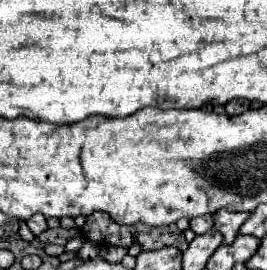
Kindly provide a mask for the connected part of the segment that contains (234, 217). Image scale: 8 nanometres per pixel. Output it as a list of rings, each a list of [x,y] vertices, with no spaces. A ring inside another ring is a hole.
[[[218,210],[214,214],[214,228],[224,236],[224,242],[232,242],[238,234],[238,228],[250,214],[244,212],[230,212],[230,210]]]

